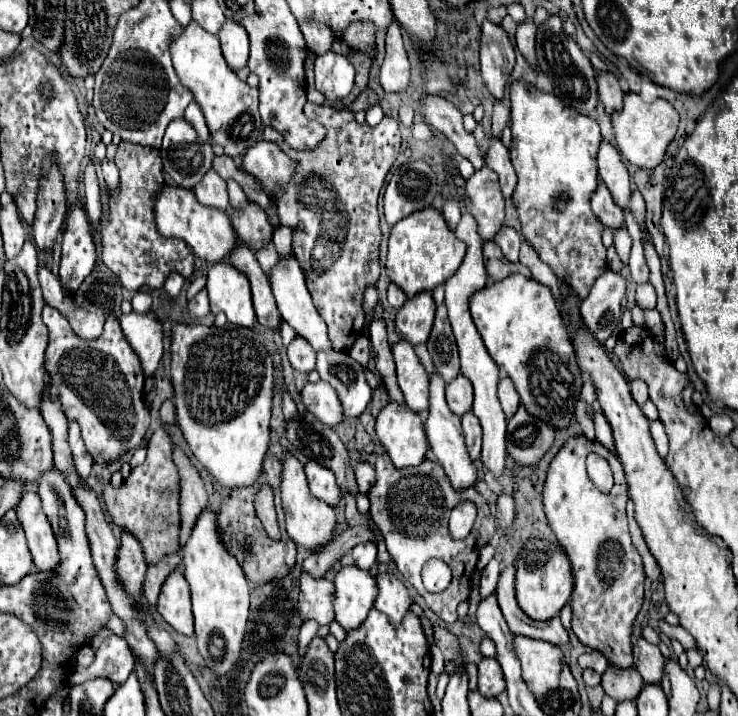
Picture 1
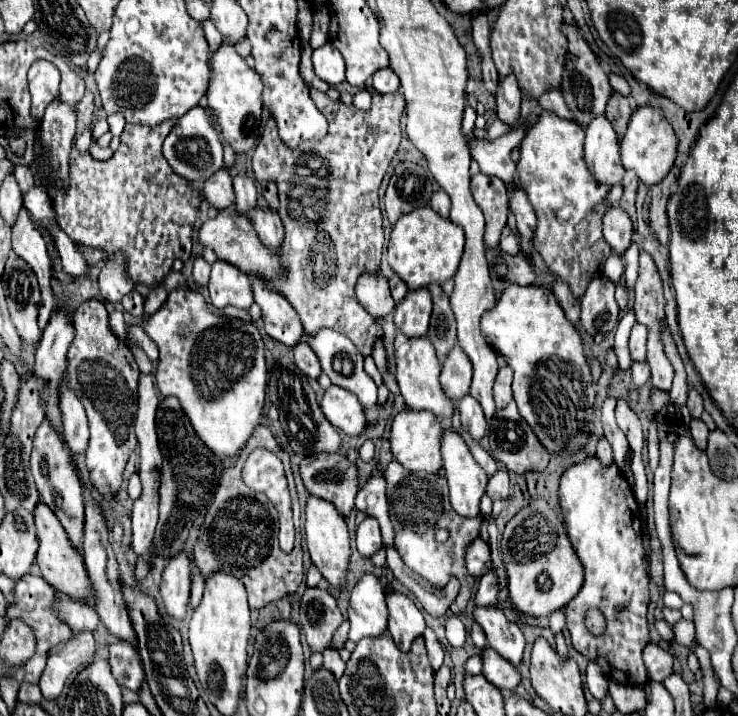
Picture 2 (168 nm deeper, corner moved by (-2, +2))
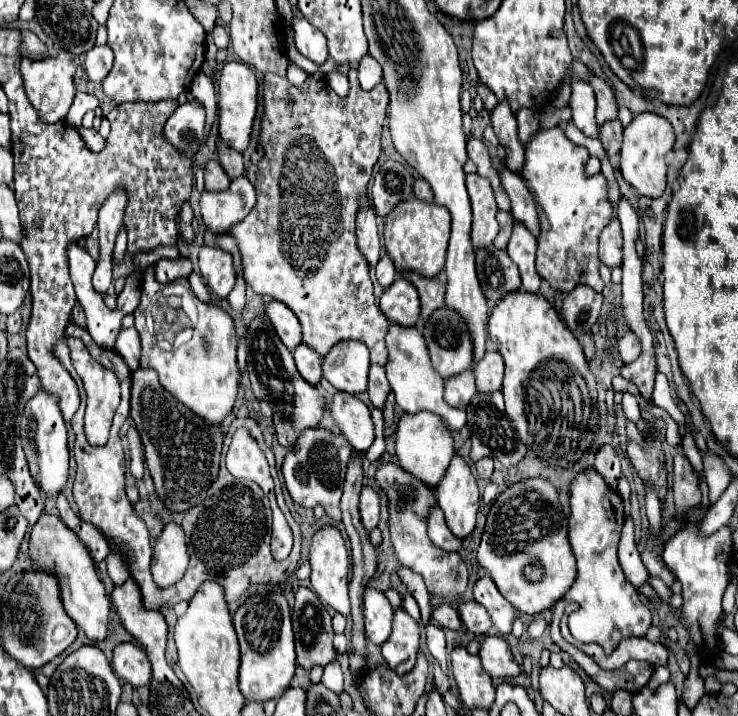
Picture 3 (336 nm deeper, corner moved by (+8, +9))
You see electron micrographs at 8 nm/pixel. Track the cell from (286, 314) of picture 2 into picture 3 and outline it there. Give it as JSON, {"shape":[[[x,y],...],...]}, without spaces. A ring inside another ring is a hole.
{"shape":[[[268,300],[264,306],[264,314],[274,324],[284,346],[292,352],[302,342],[302,328],[300,322],[296,320],[296,314],[286,304],[280,304],[278,300]]]}

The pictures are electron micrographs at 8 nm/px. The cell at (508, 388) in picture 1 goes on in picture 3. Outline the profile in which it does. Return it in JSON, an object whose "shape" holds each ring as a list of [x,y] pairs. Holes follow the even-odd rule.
{"shape":[[[486,352],[482,360],[472,368],[476,376],[476,386],[480,392],[496,392],[502,388],[504,360],[500,352]]]}

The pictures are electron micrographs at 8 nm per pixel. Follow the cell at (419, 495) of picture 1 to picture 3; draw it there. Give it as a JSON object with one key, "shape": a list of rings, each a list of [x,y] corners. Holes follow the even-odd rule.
{"shape":[[[384,462],[376,470],[376,482],[380,488],[386,490],[388,496],[388,514],[390,514],[390,538],[396,550],[396,556],[402,566],[410,568],[412,572],[420,574],[426,582],[426,588],[430,594],[440,594],[444,598],[460,598],[466,590],[468,572],[466,564],[460,560],[460,556],[454,556],[450,552],[444,552],[442,548],[436,548],[428,540],[426,524],[424,524],[424,506],[436,502],[436,496],[430,488],[426,488],[420,480],[414,480],[410,472],[404,468]]]}

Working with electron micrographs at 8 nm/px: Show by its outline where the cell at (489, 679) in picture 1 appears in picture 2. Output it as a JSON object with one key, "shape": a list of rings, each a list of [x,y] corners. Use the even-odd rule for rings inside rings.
{"shape":[[[490,647],[482,651],[482,661],[484,661],[484,669],[482,675],[498,689],[514,689],[520,683],[520,673],[512,663],[506,663],[506,659],[502,659],[496,651],[492,651]]]}

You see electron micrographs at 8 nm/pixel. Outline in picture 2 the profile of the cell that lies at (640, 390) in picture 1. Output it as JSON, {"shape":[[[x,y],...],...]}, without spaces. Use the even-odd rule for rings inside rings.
{"shape":[[[632,363],[632,385],[640,389],[650,379],[650,367],[648,363]]]}

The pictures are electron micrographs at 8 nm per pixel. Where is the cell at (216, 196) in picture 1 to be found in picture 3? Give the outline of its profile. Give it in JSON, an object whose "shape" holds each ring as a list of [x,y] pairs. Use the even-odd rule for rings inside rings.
{"shape":[[[208,160],[206,162],[206,166],[204,166],[204,186],[208,190],[216,190],[216,192],[222,192],[230,186],[228,174],[224,172],[224,168],[220,166],[218,160]]]}

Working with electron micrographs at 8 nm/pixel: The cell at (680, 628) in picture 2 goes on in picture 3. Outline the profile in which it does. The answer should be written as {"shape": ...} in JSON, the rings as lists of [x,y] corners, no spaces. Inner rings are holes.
{"shape":[[[649,575],[648,582],[665,602],[669,602],[672,591],[664,584],[661,579]]]}

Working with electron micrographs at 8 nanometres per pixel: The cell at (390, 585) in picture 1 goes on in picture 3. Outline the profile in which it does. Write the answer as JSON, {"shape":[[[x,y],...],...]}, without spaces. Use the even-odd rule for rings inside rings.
{"shape":[[[404,610],[394,614],[394,628],[388,642],[382,646],[382,654],[386,664],[398,674],[408,674],[418,656],[418,640],[420,640],[420,626],[412,620]]]}

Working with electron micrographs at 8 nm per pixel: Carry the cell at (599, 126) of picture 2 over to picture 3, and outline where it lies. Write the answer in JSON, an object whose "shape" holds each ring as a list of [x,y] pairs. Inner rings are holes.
{"shape":[[[578,76],[572,78],[572,94],[570,94],[570,110],[572,110],[572,122],[576,124],[576,128],[586,134],[586,136],[598,136],[598,128],[596,128],[596,118],[594,118],[594,108],[596,108],[596,100],[594,100],[594,90],[588,82],[580,80]]]}

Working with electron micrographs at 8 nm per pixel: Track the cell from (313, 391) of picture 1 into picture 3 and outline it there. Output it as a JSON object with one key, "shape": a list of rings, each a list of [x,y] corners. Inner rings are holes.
{"shape":[[[336,392],[330,406],[340,432],[352,444],[354,450],[366,452],[374,442],[374,424],[370,408],[356,396],[346,392]]]}

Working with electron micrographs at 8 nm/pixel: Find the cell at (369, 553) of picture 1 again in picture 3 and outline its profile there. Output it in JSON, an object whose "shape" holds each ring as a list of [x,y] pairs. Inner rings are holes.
{"shape":[[[364,486],[362,488],[360,516],[362,516],[362,524],[364,524],[364,528],[368,532],[378,526],[378,518],[380,518],[380,494],[372,486]]]}

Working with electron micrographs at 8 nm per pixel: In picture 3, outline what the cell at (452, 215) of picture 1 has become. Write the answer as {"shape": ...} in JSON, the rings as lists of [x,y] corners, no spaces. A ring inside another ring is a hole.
{"shape":[[[418,178],[418,180],[414,182],[414,196],[420,198],[420,200],[426,200],[426,202],[432,202],[432,200],[434,200],[432,188],[430,188],[430,184],[428,184],[424,178]]]}

